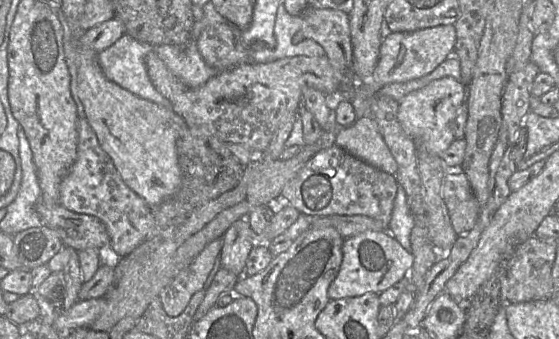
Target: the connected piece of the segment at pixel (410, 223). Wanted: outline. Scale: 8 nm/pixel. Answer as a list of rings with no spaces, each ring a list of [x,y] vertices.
[[[398,185],[397,195],[393,204],[391,221],[388,232],[401,244],[401,246],[411,253],[410,233],[414,226],[414,219],[409,209],[406,193]]]

